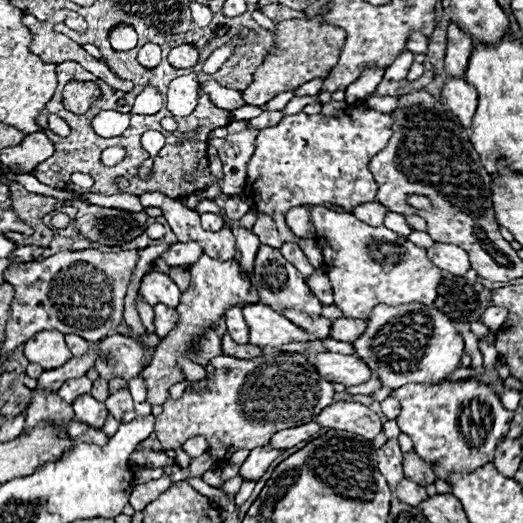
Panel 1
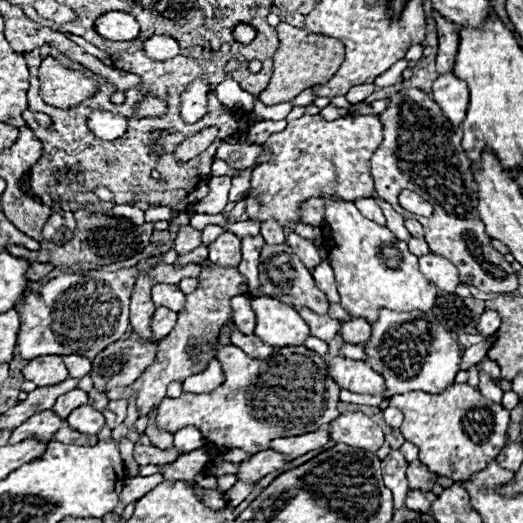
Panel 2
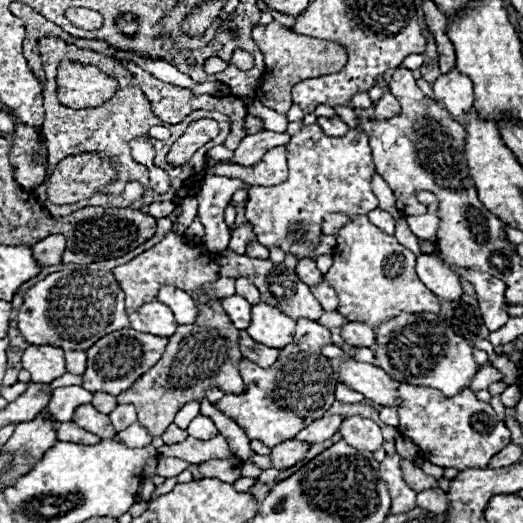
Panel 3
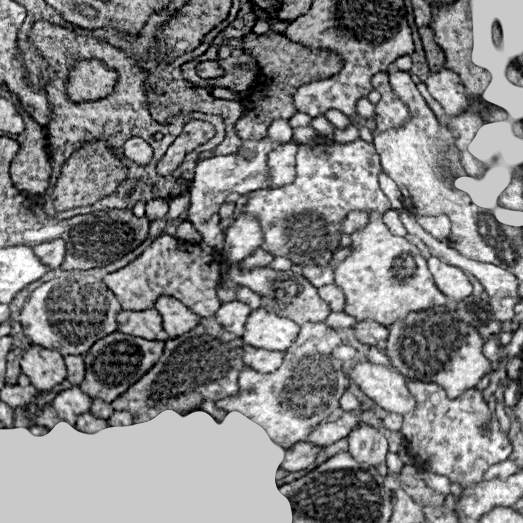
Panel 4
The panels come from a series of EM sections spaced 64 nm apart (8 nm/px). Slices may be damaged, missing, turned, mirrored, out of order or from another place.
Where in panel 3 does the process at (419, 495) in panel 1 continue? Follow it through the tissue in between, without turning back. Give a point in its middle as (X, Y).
(436, 501)

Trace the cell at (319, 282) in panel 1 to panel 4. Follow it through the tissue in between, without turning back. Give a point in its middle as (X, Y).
(336, 299)

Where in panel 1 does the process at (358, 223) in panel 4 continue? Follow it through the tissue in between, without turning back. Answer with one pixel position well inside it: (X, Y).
(299, 221)

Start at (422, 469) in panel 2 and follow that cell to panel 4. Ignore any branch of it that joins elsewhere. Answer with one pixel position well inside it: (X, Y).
(410, 477)

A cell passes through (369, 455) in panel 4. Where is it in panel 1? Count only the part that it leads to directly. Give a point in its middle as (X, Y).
(349, 415)

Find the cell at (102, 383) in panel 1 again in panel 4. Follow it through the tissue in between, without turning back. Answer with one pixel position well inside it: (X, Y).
(103, 410)

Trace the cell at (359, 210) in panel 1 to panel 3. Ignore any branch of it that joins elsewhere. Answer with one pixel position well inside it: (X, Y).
(379, 218)

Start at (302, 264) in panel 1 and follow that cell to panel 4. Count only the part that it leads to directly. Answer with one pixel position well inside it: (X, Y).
(322, 276)

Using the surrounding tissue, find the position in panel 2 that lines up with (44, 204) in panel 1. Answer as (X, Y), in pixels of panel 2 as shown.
(44, 214)

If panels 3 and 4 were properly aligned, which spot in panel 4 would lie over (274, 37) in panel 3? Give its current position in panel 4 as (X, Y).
(275, 41)

